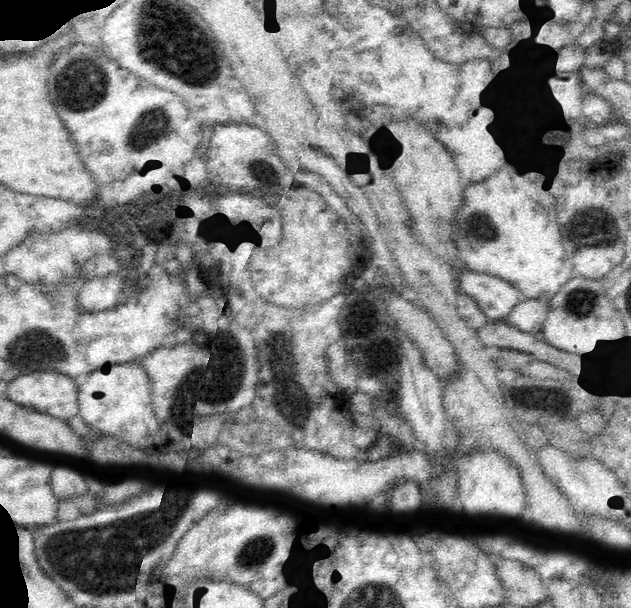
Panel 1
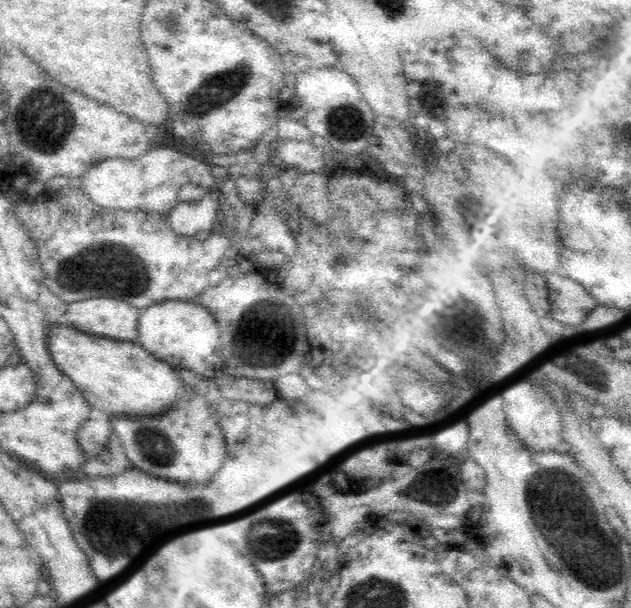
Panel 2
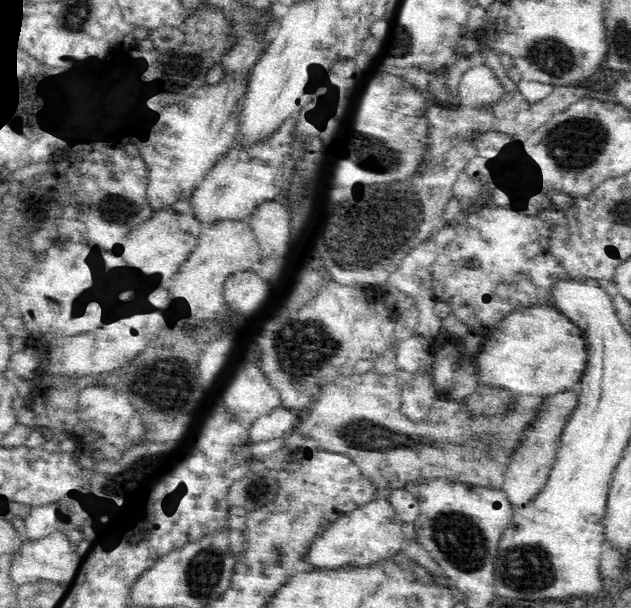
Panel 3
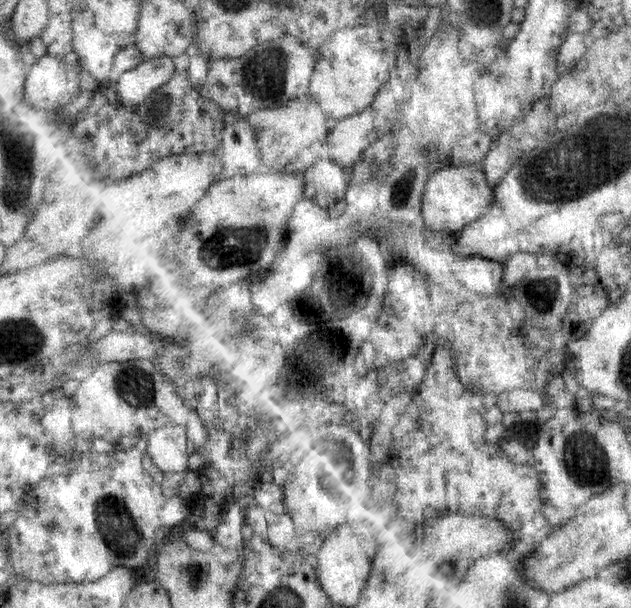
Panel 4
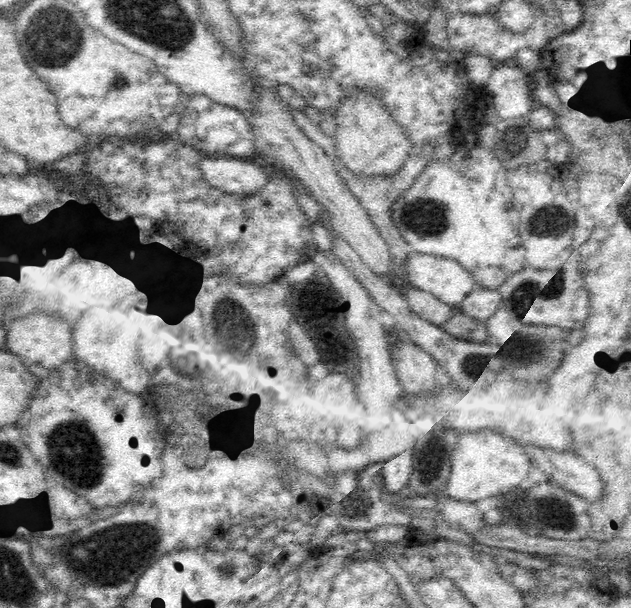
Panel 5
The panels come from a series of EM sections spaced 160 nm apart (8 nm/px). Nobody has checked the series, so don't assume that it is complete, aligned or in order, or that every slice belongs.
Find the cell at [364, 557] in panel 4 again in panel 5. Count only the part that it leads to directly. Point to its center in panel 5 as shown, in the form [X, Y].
[108, 341]

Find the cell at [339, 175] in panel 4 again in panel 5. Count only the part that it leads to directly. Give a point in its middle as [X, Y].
[447, 279]

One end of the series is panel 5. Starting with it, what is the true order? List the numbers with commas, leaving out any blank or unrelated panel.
5, 1, 2, 4, 3

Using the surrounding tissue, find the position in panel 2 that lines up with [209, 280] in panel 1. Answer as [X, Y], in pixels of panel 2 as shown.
[286, 224]

